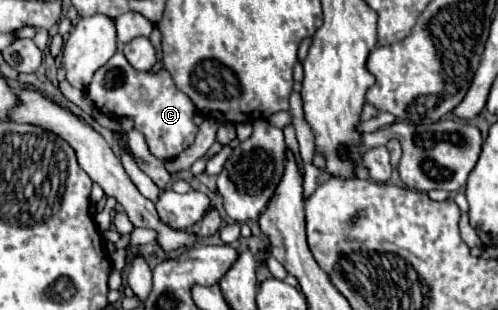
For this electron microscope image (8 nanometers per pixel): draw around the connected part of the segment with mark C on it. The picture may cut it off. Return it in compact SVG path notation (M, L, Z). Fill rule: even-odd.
M117 51L91 79L87 85L87 97L95 103L95 107L113 119L129 117L133 119L133 127L145 135L147 147L151 155L161 161L171 161L189 145L193 145L197 135L197 125L193 121L197 109L193 101L175 87L171 75L165 69L155 73L137 71L129 65L123 51Z

